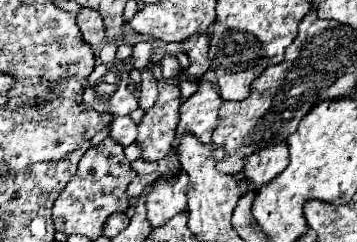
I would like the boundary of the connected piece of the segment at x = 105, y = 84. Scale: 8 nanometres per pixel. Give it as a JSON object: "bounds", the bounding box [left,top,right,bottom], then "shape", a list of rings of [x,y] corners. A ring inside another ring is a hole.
{"bounds":[82,59,138,117],"shape":[[[112,59],[92,71],[82,99],[100,113],[112,113],[114,117],[130,115],[138,107],[138,97],[130,91],[130,83],[126,61]]]}

